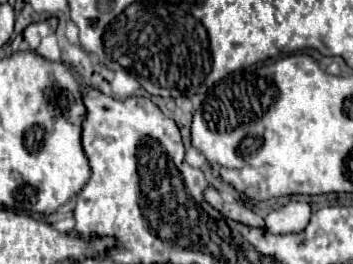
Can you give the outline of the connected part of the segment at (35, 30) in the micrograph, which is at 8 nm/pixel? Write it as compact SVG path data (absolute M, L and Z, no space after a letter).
M47 19L47 21L41 21L41 23L31 23L29 27L25 27L23 31L23 39L25 43L29 45L31 51L35 51L39 47L39 41L51 33L55 33L55 27L57 27L57 19Z

